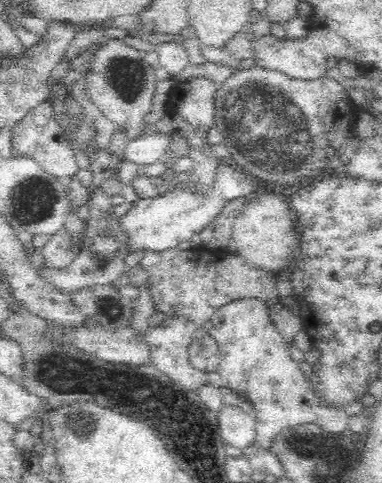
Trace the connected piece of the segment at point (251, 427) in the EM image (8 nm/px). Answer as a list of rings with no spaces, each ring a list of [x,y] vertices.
[[[223,408],[218,414],[219,431],[223,441],[234,448],[248,448],[255,444],[255,418],[240,408]]]

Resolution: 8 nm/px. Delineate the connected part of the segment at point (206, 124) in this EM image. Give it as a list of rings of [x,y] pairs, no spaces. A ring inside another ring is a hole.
[[[200,77],[182,84],[177,111],[193,124],[195,134],[202,138],[215,127],[215,96],[220,87],[221,84],[212,82],[210,78]]]

